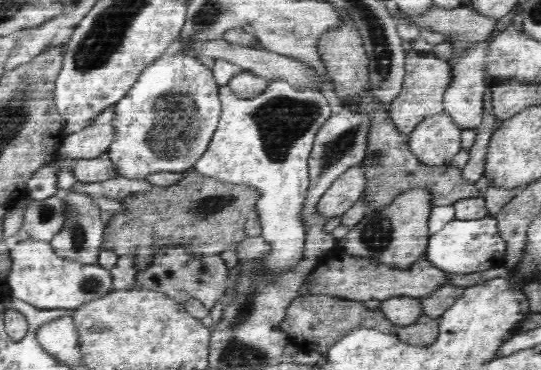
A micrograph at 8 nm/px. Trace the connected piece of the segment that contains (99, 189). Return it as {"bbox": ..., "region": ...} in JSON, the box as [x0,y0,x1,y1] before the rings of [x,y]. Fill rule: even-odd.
{"bbox":[73,176,151,201],"region":[[[117,176],[107,181],[97,183],[83,183],[77,182],[73,185],[73,190],[89,194],[95,199],[97,197],[105,196],[117,201],[123,200],[127,195],[133,192],[141,192],[144,194],[149,191],[151,184],[148,180],[129,179],[123,176]]]}

